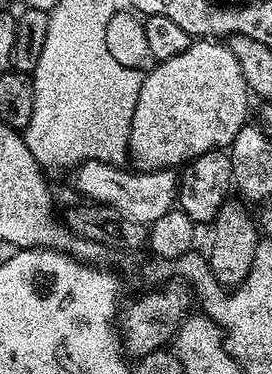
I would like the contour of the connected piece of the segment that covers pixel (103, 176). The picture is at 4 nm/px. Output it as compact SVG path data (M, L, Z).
M82 162L72 174L75 186L84 199L103 203L128 219L138 220L146 226L159 221L176 207L180 177L172 169L144 172L121 169L125 168L112 162Z

